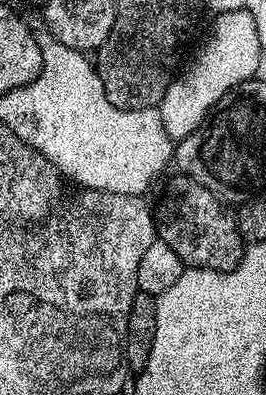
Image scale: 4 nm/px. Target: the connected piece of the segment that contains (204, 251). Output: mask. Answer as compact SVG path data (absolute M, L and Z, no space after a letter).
M177 174L168 183L160 204L155 204L154 218L159 242L170 245L174 253L188 267L201 267L211 271L232 271L244 256L244 238L236 224L235 214L221 203L210 189L198 181Z

